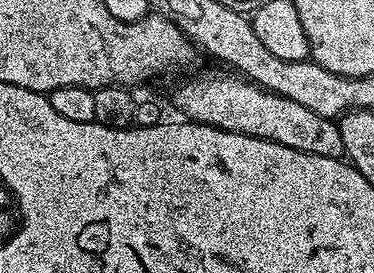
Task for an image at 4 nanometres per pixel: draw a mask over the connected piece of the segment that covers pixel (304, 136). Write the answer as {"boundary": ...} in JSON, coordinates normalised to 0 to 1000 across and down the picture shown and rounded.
{"boundary":[[[634,264],[604,271],[529,271],[476,315],[465,374],[479,421],[543,462],[572,462],[580,476],[618,476],[634,491],[660,491],[676,505],[703,505],[770,542],[791,542],[834,571],[914,579],[925,560],[920,513],[909,498],[904,447],[890,432],[845,425],[805,381],[791,381],[759,352],[703,330],[666,286]]]}

